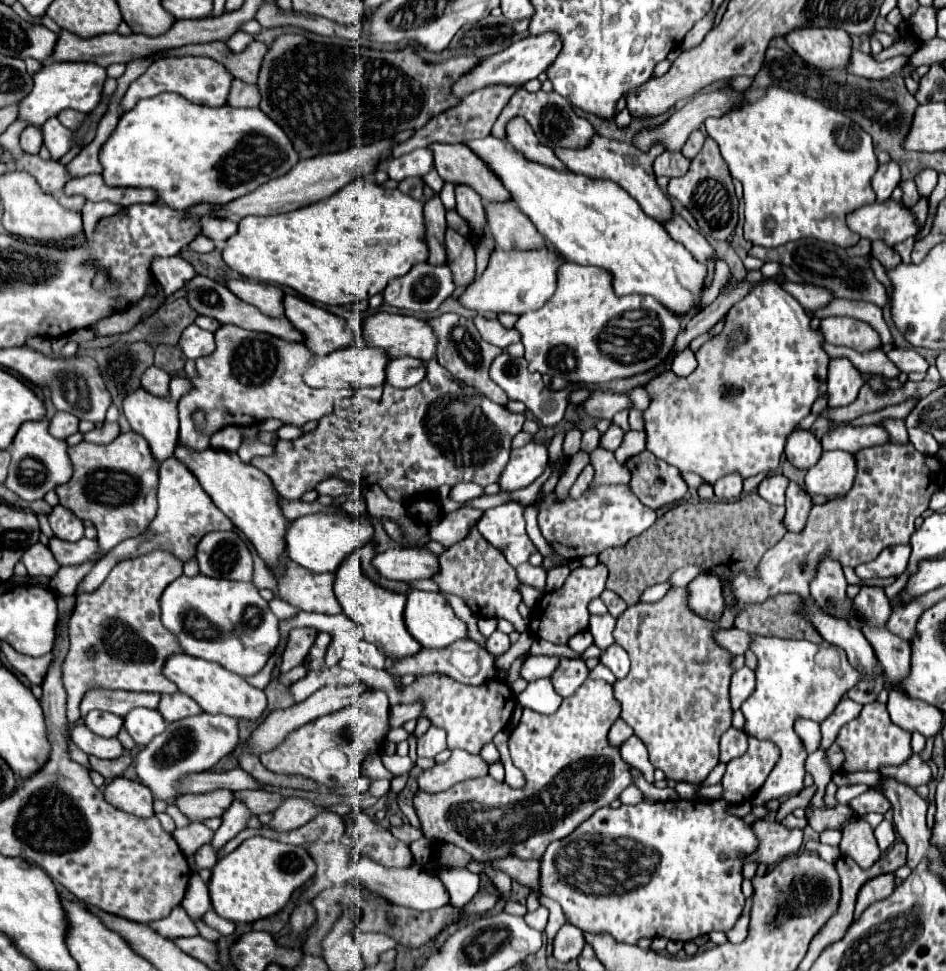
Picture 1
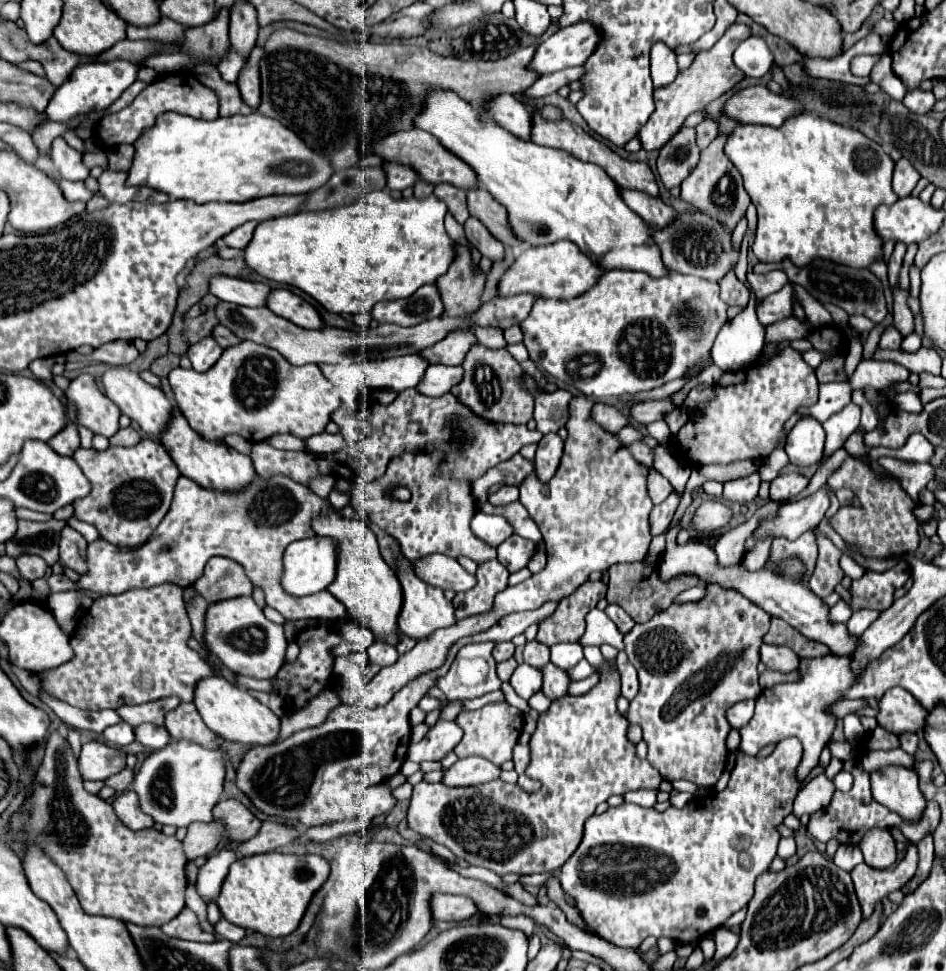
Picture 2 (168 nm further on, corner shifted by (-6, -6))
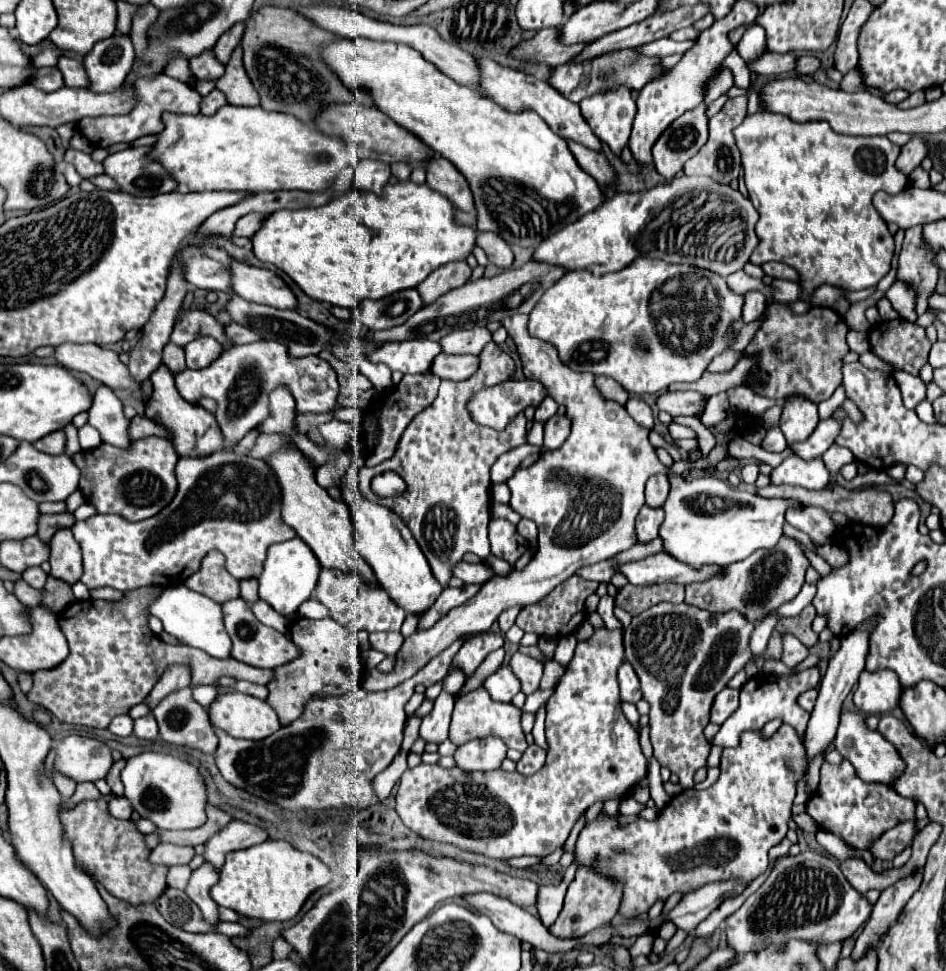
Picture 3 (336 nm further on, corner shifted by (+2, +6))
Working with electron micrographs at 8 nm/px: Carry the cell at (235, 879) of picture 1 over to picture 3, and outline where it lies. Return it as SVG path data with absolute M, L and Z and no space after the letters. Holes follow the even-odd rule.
M268 839L260 845L232 851L220 869L220 881L210 889L212 899L220 907L228 907L244 917L262 921L290 921L296 917L306 897L318 887L328 885L332 871L316 855L294 849L286 841Z

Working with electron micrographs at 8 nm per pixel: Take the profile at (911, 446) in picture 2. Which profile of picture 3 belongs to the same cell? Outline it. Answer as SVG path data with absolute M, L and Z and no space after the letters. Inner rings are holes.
M894 371L892 377L896 379L896 383L900 385L900 391L902 391L902 401L907 409L914 410L916 403L922 401L926 397L926 391L924 391L924 381L920 377L912 377L904 371Z

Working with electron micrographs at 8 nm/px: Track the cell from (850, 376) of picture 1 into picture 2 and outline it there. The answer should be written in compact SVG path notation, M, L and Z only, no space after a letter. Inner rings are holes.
M850 403L848 407L844 407L840 413L832 415L826 423L824 423L824 431L826 431L826 447L824 447L824 455L820 459L820 465L832 457L838 449L844 447L846 439L858 429L860 425L860 407Z

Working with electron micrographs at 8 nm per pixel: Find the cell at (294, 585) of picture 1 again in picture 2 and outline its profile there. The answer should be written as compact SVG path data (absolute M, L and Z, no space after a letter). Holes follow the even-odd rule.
M256 475L254 481L238 493L204 489L198 483L194 483L192 479L180 477L176 483L176 491L174 491L174 499L172 499L168 515L152 531L152 535L146 543L142 543L138 547L120 547L120 545L114 545L106 539L96 539L96 541L88 543L88 573L80 577L80 583L72 583L64 575L52 575L52 577L48 577L48 587L50 587L50 593L88 589L88 591L96 591L96 593L104 593L104 595L118 595L128 589L148 589L148 587L156 587L158 583L176 583L182 589L186 589L192 583L196 583L196 579L202 575L204 565L210 557L228 557L244 567L244 573L248 575L250 583L264 591L266 603L272 609L280 611L286 619L290 619L290 621L342 619L346 615L346 609L334 595L316 593L316 595L308 595L308 597L298 599L298 597L290 597L290 595L282 593L282 585L280 585L284 549L292 541L306 539L306 537L314 535L310 523L316 515L322 513L324 507L328 509L330 503L320 499L318 495L312 495L312 491L306 485L296 483L292 479L286 479L286 475L272 475L268 479Z

